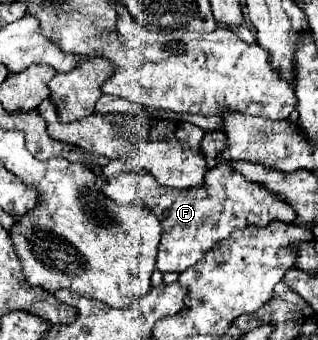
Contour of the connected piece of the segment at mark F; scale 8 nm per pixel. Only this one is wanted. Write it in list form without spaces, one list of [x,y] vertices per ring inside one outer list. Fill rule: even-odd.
[[[221,162],[207,172],[207,182],[201,188],[169,188],[157,184],[157,180],[146,170],[129,172],[121,176],[99,176],[97,188],[115,200],[117,204],[143,202],[163,224],[163,234],[157,252],[157,270],[161,272],[185,272],[193,264],[205,258],[209,248],[225,240],[233,230],[247,226],[265,226],[273,220],[293,222],[295,210],[269,192],[263,184],[249,182],[243,174],[235,172],[229,162]]]

